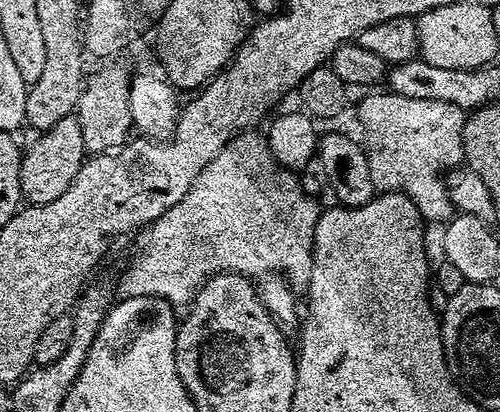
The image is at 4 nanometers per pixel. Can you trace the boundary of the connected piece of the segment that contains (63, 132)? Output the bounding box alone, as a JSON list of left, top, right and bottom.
[20,116,85,205]

